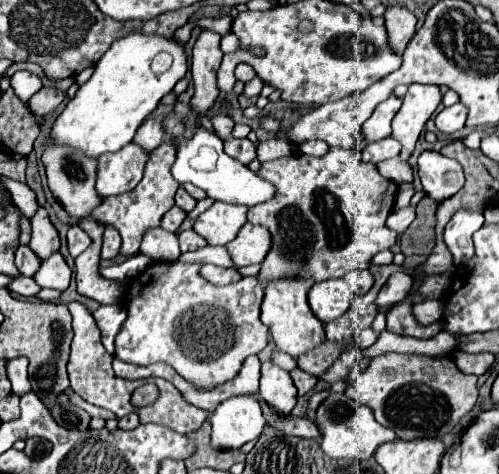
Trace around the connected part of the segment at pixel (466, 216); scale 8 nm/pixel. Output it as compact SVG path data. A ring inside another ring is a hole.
M459 210L453 214L449 224L445 226L443 240L453 254L455 266L467 264L475 256L473 240L471 236L483 226L483 212L471 212L471 210Z

